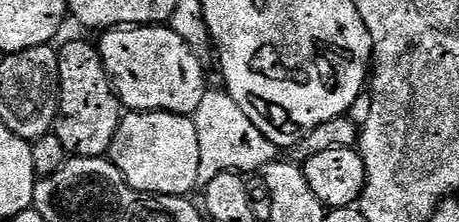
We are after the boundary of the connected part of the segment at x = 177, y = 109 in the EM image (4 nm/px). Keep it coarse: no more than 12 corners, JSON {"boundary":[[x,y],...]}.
{"boundary":[[166,25],[108,29],[98,53],[127,110],[190,117],[206,73]]}

